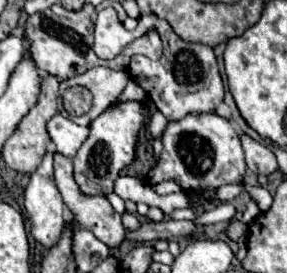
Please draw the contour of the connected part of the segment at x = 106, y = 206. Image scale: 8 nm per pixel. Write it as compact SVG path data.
M55 153L53 157L55 157L55 183L57 183L59 191L61 191L61 197L63 197L65 205L67 205L67 207L71 209L71 213L75 215L77 223L79 223L81 227L89 229L89 231L91 231L97 239L101 239L105 245L117 249L117 247L125 241L125 233L127 233L125 227L123 227L123 223L121 223L121 215L111 207L111 203L109 203L105 197L101 197L101 195L97 195L97 197L81 195L81 191L79 191L75 179L73 179L73 163L71 163L71 159L65 157L65 155L61 155L61 153Z

